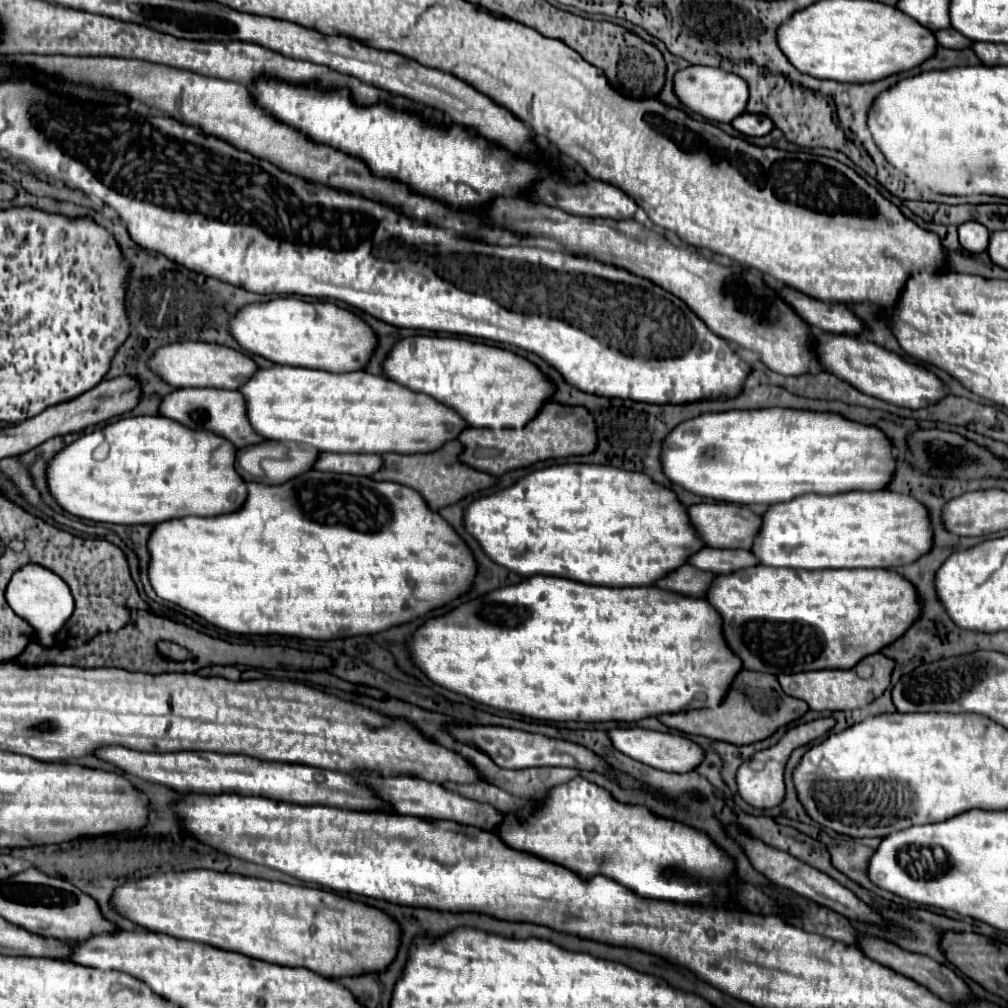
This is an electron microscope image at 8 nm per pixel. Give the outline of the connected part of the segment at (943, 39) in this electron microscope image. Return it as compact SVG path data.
M952 28L936 30L934 36L936 36L938 46L944 46L944 48L968 48L972 44L972 40L966 40L964 36L958 36L958 32L954 32Z

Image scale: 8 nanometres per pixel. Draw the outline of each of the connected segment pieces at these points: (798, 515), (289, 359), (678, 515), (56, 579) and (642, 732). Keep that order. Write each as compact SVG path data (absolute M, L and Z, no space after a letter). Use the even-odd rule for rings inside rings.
M852 490L844 494L820 496L802 494L790 502L778 502L768 506L760 516L762 524L752 540L750 552L764 566L782 568L802 568L802 570L822 570L822 568L892 568L898 564L910 564L930 550L932 532L928 524L926 508L906 494L896 494L890 490Z
M274 298L242 306L228 322L228 334L250 354L276 364L294 364L332 372L362 370L376 346L374 332L352 312L332 302Z
M560 464L560 466L546 466L542 470L534 470L520 478L510 488L498 490L488 496L480 496L478 500L472 500L464 508L464 528L470 536L476 538L476 542L482 546L484 554L496 562L498 566L504 566L520 576L534 576L534 574L550 574L560 578L570 578L584 584L598 584L598 586L650 586L658 576L666 576L670 568L678 568L686 562L686 556L698 552L702 544L694 540L694 532L690 532L690 524L686 524L686 512L682 512L682 504L678 502L676 494L660 484L654 484L648 476L636 474L636 472L622 472L618 468L610 466L592 466L592 464Z
M26 564L14 572L6 588L6 602L22 620L32 626L42 646L54 646L54 636L74 612L74 598L70 594L70 588L60 576L38 564Z
M612 728L608 730L608 738L612 742L612 746L616 750L620 750L622 754L648 764L652 768L664 770L664 772L690 772L694 770L700 762L702 762L702 750L688 738L678 736L678 734L664 734L664 732L654 732L654 730L646 730L646 728Z

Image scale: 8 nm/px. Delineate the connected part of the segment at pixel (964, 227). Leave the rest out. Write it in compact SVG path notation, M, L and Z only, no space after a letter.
M964 222L958 226L958 236L962 248L968 252L984 252L988 248L990 232L978 222Z

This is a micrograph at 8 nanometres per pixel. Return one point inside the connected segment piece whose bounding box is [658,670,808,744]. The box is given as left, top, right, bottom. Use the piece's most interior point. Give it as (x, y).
(754, 706)

